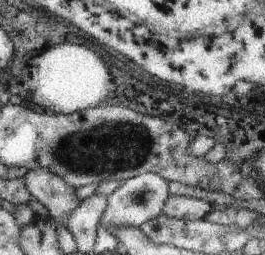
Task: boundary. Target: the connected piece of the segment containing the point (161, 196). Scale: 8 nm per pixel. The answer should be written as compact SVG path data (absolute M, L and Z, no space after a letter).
M146 172L123 181L123 184L114 192L107 195L108 207L102 215L101 225L107 229L110 227L122 227L130 225L140 227L150 219L163 213L163 207L168 199L168 182L160 175Z

